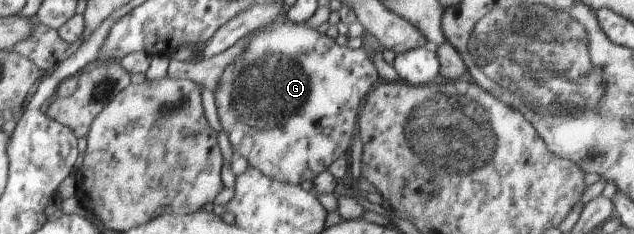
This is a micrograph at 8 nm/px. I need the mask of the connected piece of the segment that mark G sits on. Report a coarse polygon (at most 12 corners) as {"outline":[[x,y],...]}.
{"outline":[[283,18],[215,95],[235,157],[313,182],[380,80],[362,47]]}

